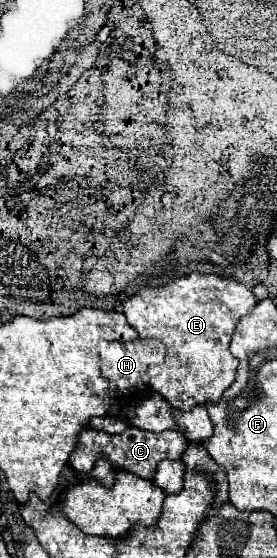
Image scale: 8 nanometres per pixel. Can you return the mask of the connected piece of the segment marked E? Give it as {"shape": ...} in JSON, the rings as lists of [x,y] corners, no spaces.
{"shape":[[[191,273],[187,277],[175,279],[167,283],[165,287],[143,287],[139,293],[123,301],[123,313],[127,317],[127,323],[145,339],[157,339],[167,347],[167,357],[163,365],[157,365],[149,369],[149,385],[161,393],[171,407],[189,411],[193,405],[203,405],[207,401],[221,399],[223,391],[233,383],[233,377],[237,373],[237,357],[229,351],[231,335],[241,321],[241,317],[249,315],[251,309],[257,305],[257,299],[253,291],[239,281],[223,279],[217,275],[203,275],[203,273]]]}

